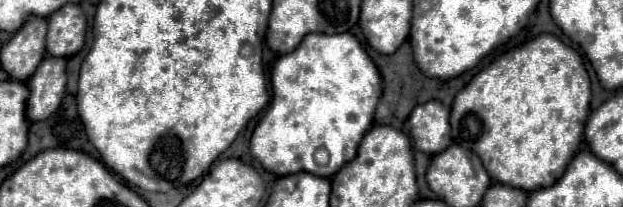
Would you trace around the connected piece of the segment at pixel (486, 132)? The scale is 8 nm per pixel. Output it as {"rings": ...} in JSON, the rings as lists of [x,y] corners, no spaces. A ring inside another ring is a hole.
{"rings":[[[544,33],[496,59],[456,95],[450,113],[452,137],[454,143],[474,151],[482,159],[494,181],[524,191],[550,187],[564,175],[582,141],[584,123],[590,113],[590,97],[590,79],[580,53],[564,45],[558,37]]]}

